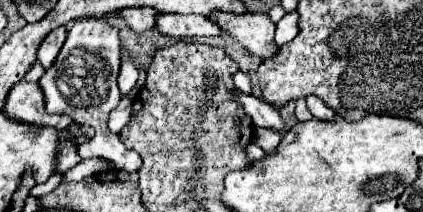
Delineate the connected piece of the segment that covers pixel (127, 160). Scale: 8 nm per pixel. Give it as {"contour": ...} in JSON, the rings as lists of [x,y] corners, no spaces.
{"contour":[[[78,20],[68,30],[68,38],[60,54],[56,56],[54,64],[42,74],[38,84],[44,94],[48,114],[66,114],[78,124],[88,124],[96,130],[96,136],[90,142],[80,144],[78,152],[82,158],[90,158],[94,156],[94,152],[100,152],[102,158],[112,160],[116,164],[116,169],[133,172],[142,166],[140,154],[128,150],[120,142],[119,135],[112,134],[106,126],[108,114],[116,108],[116,102],[122,96],[116,84],[118,68],[120,68],[118,28],[112,28],[102,20]]]}

